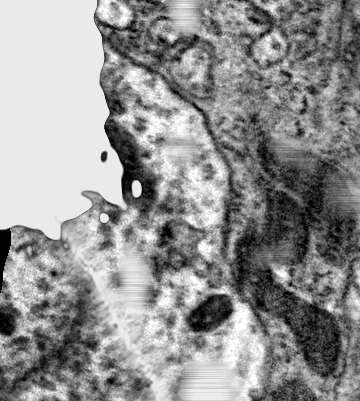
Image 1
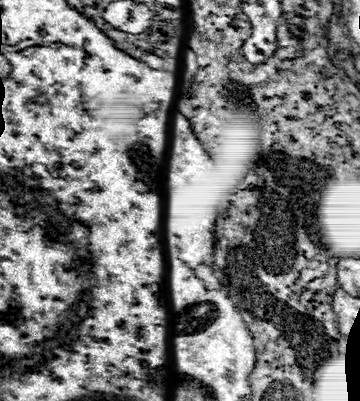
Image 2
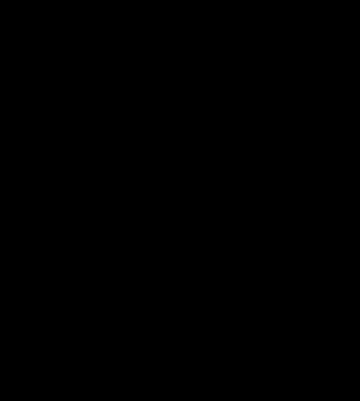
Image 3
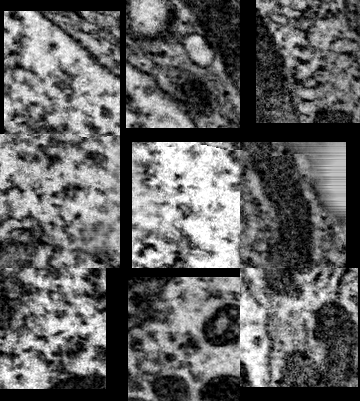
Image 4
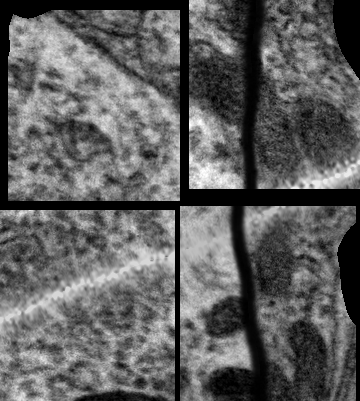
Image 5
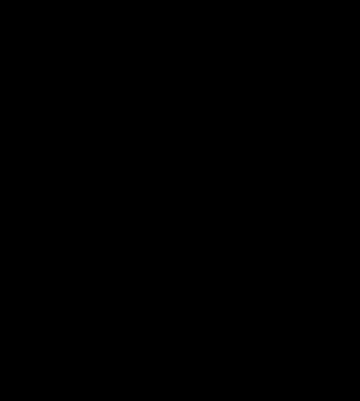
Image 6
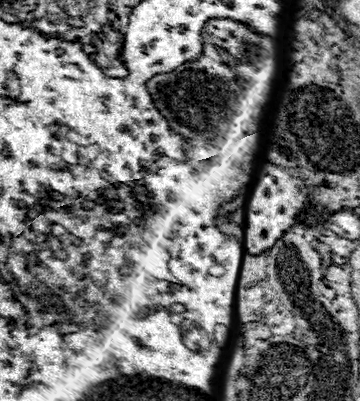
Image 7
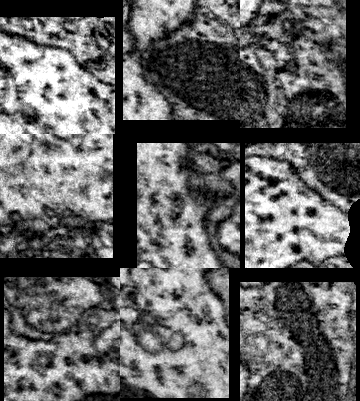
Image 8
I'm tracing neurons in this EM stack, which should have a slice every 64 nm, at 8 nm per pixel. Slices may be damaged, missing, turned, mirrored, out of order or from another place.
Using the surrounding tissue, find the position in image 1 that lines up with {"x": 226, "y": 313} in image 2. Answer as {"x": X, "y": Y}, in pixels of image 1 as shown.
{"x": 237, "y": 307}

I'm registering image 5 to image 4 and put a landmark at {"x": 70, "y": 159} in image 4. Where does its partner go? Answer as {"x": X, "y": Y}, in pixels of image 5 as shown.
{"x": 81, "y": 170}

